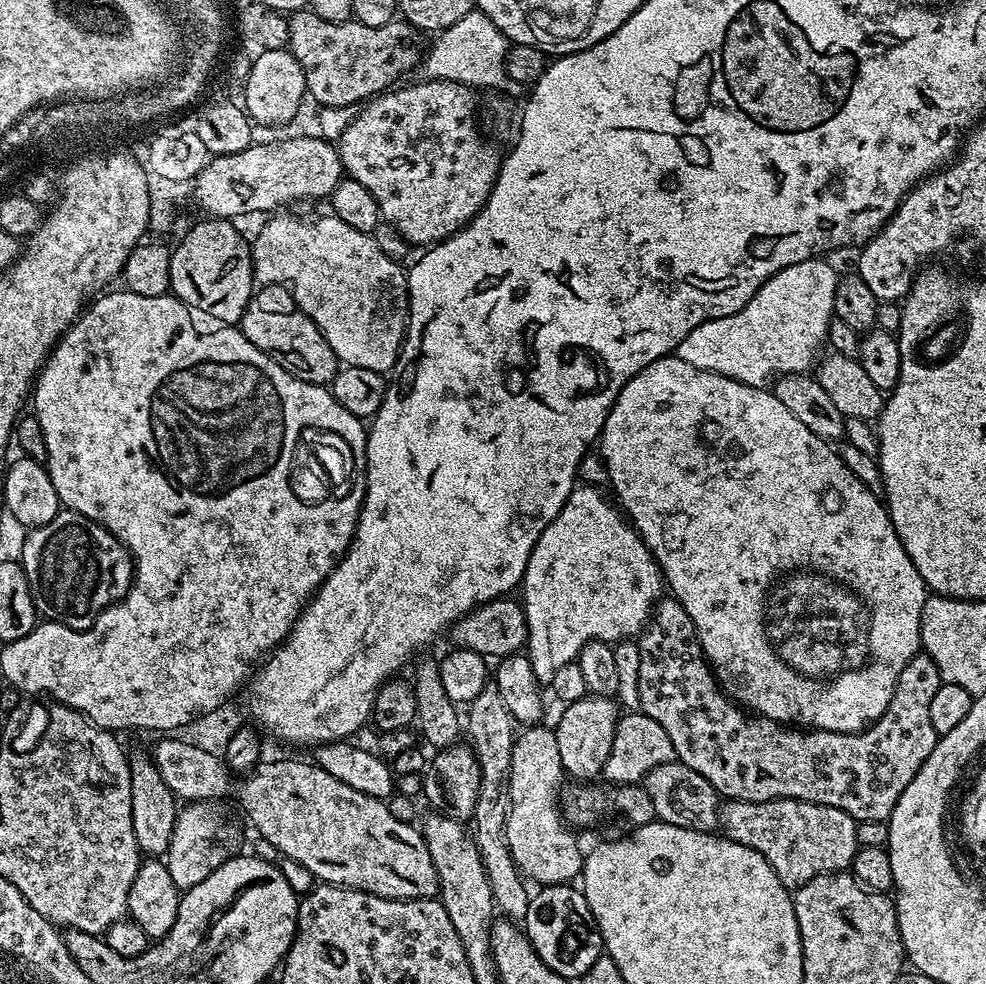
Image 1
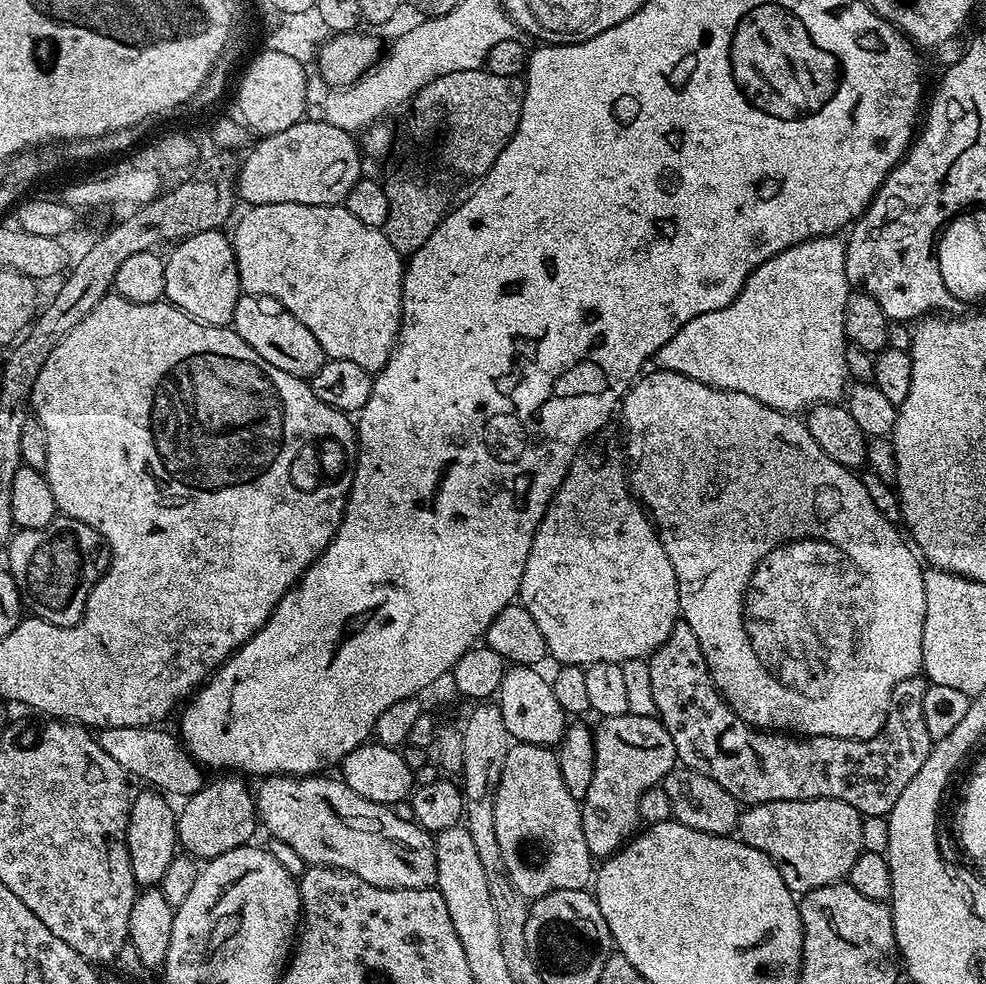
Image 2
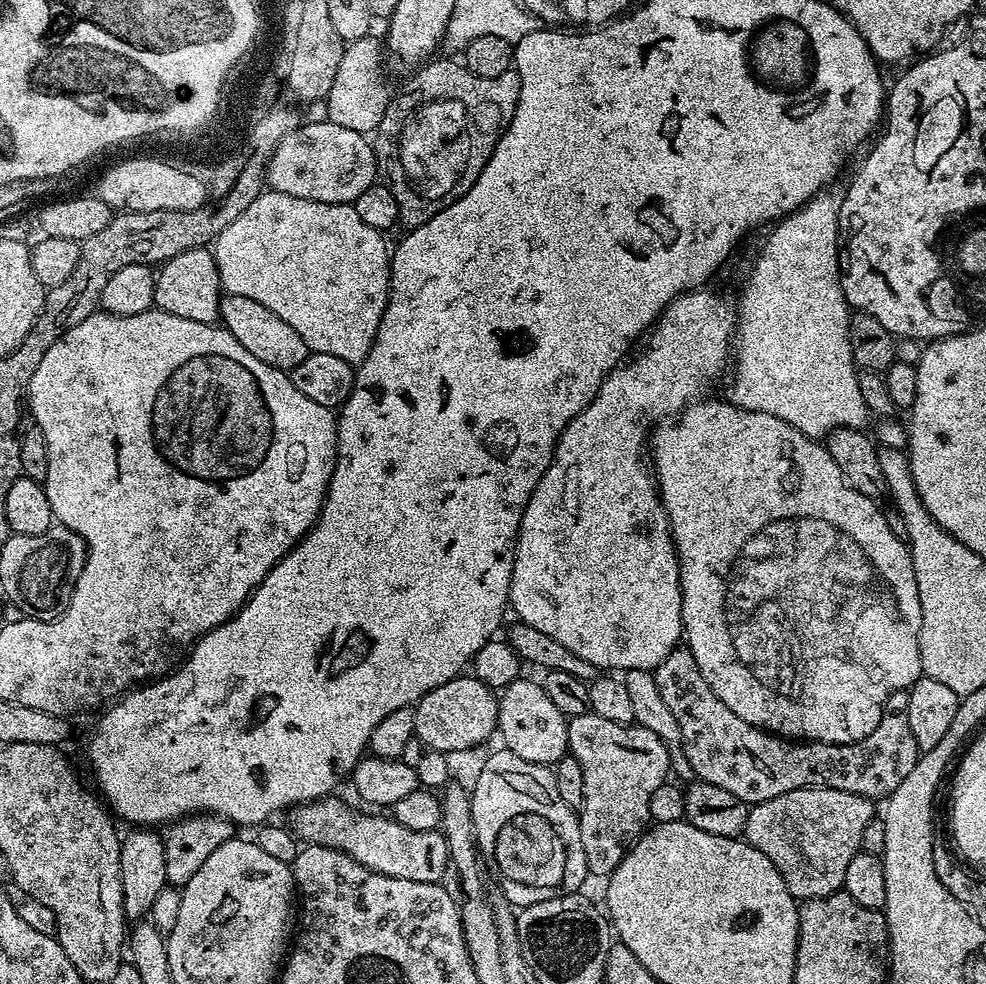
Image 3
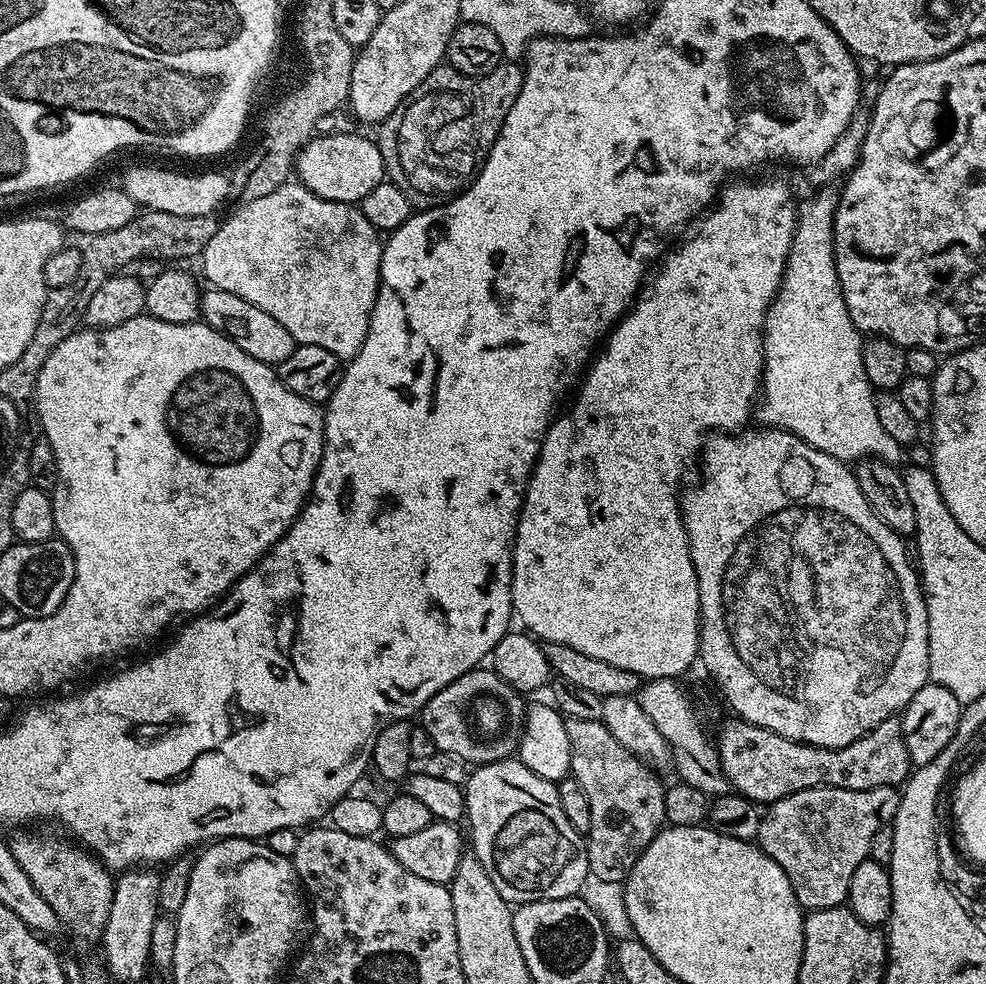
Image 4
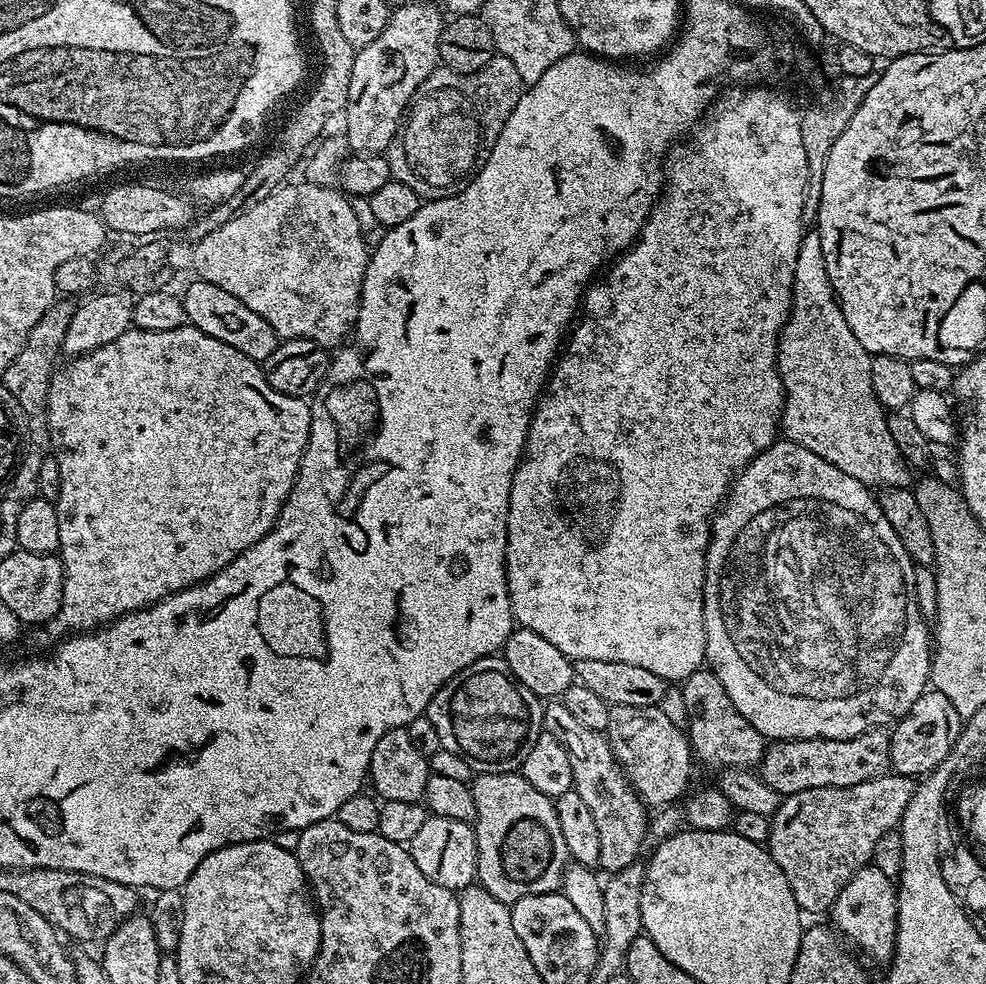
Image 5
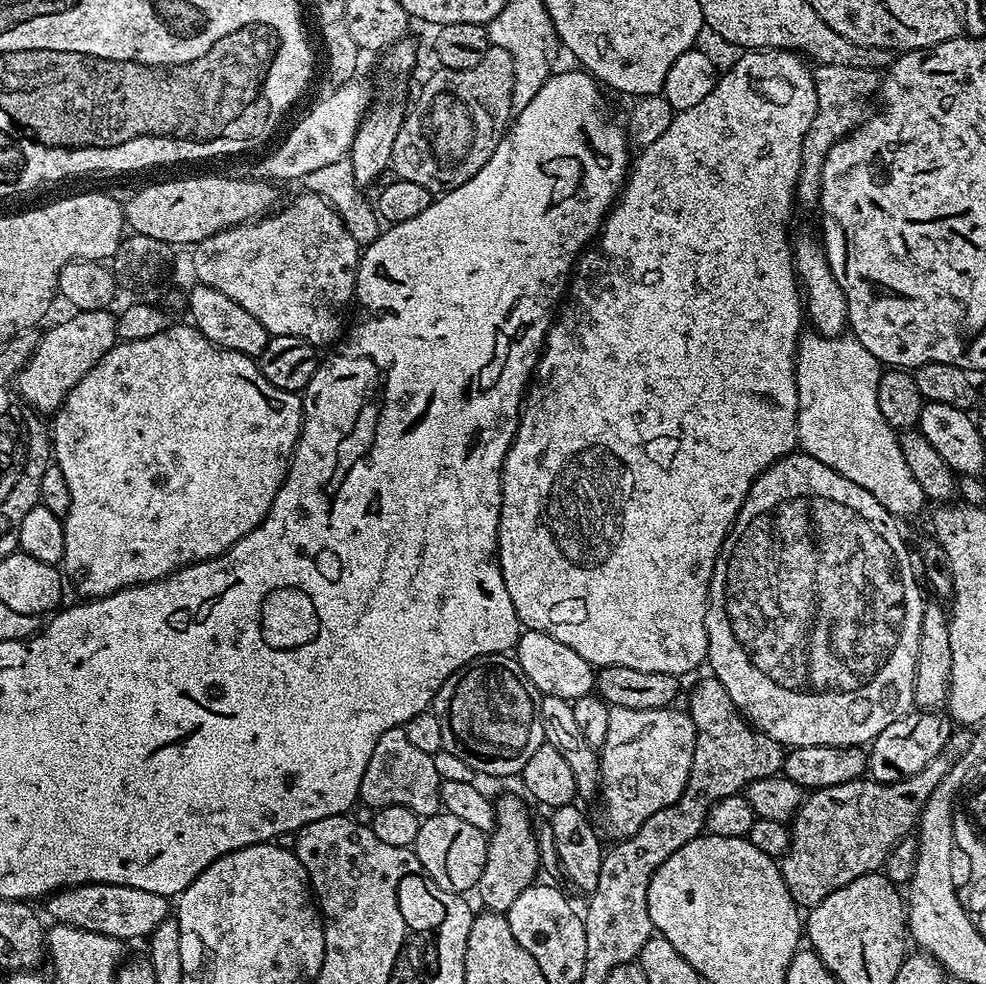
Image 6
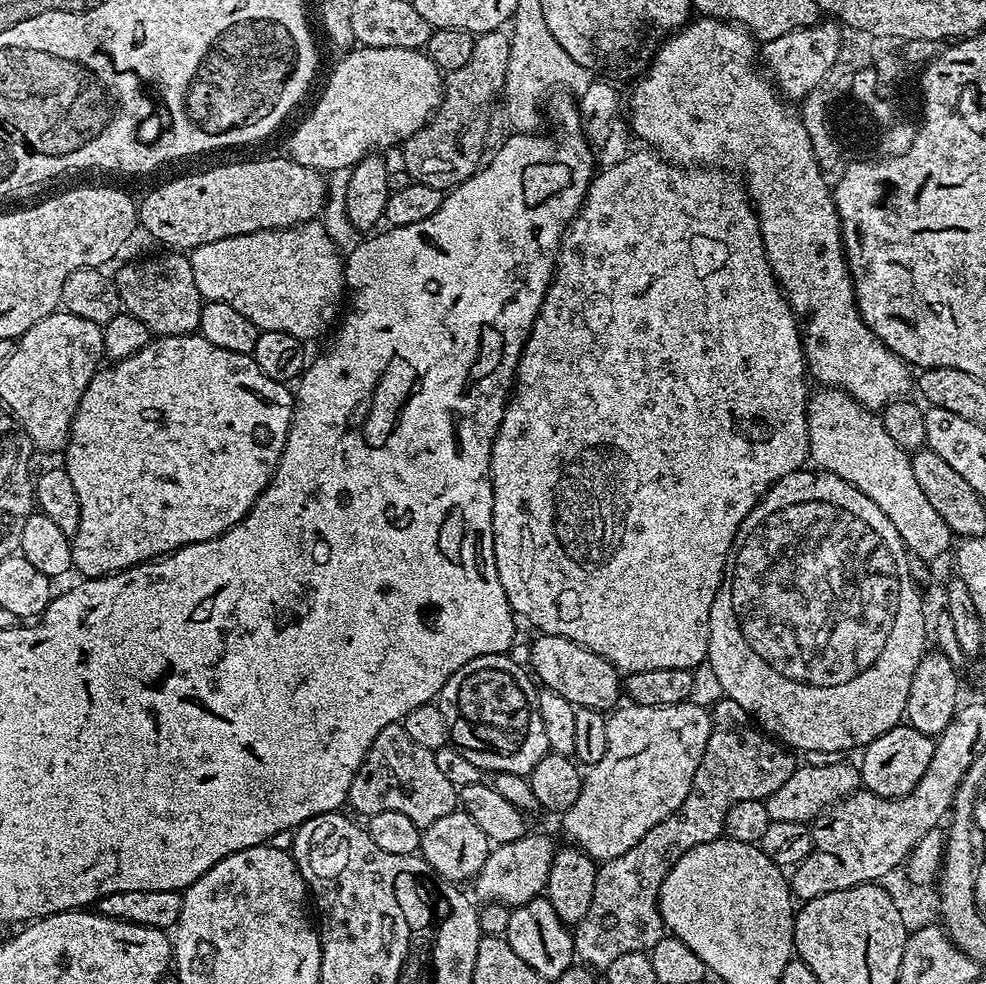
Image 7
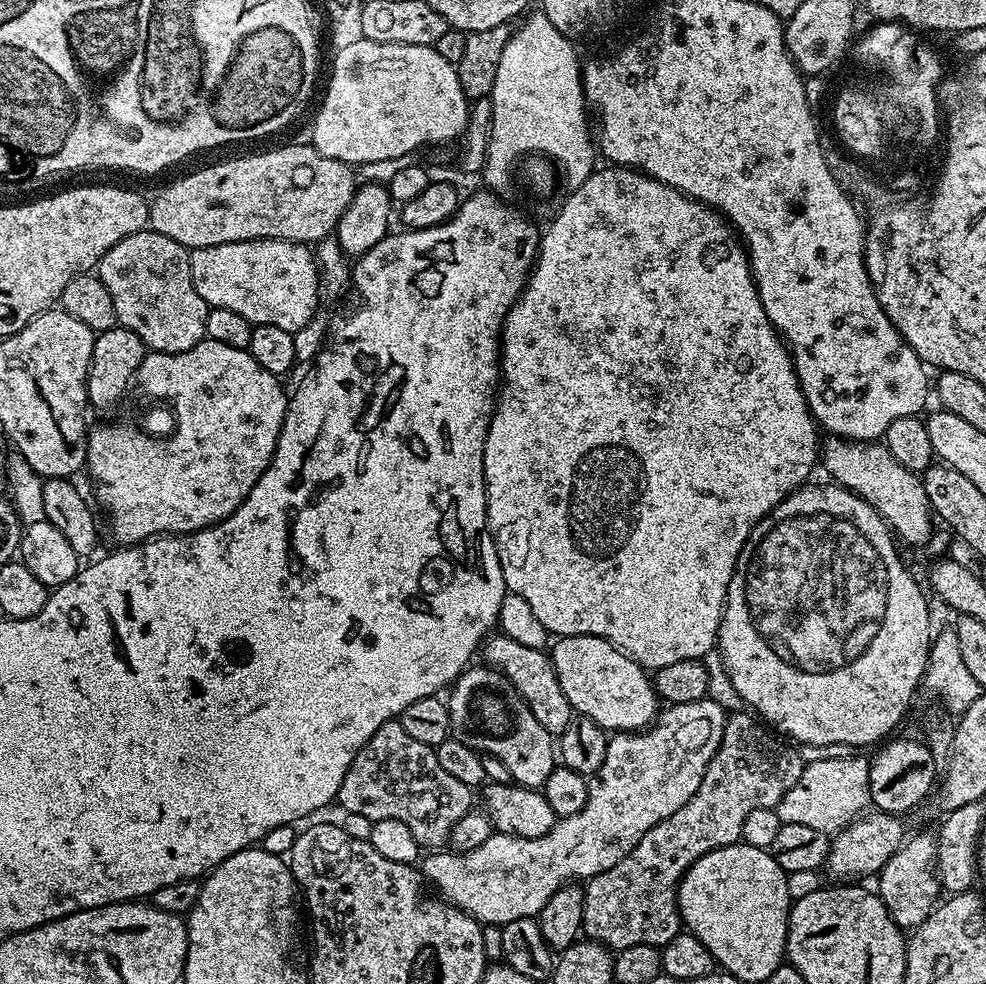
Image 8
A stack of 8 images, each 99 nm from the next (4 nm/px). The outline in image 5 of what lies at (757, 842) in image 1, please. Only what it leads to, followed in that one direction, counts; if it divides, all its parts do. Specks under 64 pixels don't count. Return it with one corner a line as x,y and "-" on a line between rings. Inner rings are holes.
889,774
853,788
815,788
781,799
778,810
770,818
766,847
774,862
782,866
782,874
786,874
790,890
794,890
794,902
798,902
801,913
827,913
831,909
846,882
850,882
853,874
871,861
878,838
899,825
916,786
917,781
913,777

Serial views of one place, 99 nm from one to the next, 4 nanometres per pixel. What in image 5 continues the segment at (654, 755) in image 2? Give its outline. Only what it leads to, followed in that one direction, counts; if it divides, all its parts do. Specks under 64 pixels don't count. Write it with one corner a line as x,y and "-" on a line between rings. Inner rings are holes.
563,702
544,704
544,728
562,742
570,758
572,787
578,794
582,794
598,826
599,867
611,874
637,863
639,856
636,855
644,844
644,835
647,837
650,832
650,812
632,788
624,767
616,761
607,735
582,726
568,713

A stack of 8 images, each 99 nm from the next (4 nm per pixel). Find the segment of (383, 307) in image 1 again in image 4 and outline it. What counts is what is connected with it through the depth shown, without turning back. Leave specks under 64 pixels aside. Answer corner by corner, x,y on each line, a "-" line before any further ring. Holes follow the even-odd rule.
299,182
278,186
278,190
270,190
263,198
239,205
235,211
229,220
220,220
220,229
204,247
202,261
207,283
242,298
242,302
250,302
250,306
258,306
258,310
266,310
270,318
290,330
297,345
322,346
322,350
330,350
341,362
356,356
362,342
366,342
380,289
384,245
377,228
366,222
359,207
318,197

